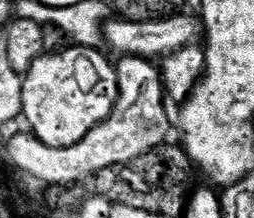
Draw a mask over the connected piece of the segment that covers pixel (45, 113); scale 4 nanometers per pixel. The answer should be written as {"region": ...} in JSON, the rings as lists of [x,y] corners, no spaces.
{"region":[[[72,45],[68,51],[59,51],[56,55],[44,53],[23,76],[23,113],[22,122],[27,122],[30,134],[50,147],[68,147],[77,145],[85,133],[97,129],[113,113],[119,96],[119,73],[114,62],[103,56],[102,50],[94,47]]]}

